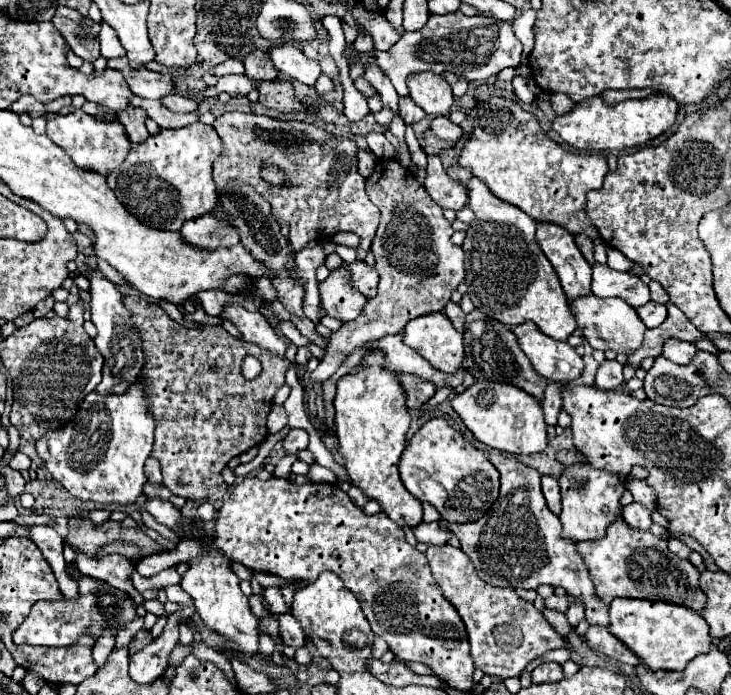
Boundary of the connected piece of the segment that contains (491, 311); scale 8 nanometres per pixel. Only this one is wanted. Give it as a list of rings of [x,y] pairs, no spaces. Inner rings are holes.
[[[477,177],[469,181],[467,207],[475,213],[475,223],[469,225],[463,241],[465,283],[473,305],[507,327],[533,321],[545,335],[565,341],[577,323],[567,309],[567,297],[555,269],[535,241],[535,219],[495,197]]]

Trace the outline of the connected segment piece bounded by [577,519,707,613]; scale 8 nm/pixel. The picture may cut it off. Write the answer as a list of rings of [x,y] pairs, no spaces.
[[[623,519],[613,521],[603,539],[577,543],[577,553],[583,557],[595,583],[595,593],[605,605],[615,597],[629,597],[675,603],[701,613],[707,603],[707,597],[703,597],[699,589],[699,569],[687,559],[675,557],[675,553],[667,549],[665,539],[655,537],[651,531],[631,529]]]

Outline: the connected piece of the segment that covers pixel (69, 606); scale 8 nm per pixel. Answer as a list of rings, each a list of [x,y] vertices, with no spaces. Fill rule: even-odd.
[[[87,575],[73,577],[79,583],[79,599],[73,601],[37,601],[29,613],[29,617],[15,629],[15,643],[17,645],[49,645],[49,647],[61,647],[61,645],[73,645],[83,631],[89,631],[95,639],[107,625],[103,613],[97,607],[97,589],[111,589],[107,583],[91,579]]]

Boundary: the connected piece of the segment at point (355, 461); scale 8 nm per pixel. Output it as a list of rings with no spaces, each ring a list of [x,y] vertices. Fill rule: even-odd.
[[[381,349],[371,351],[363,359],[361,371],[345,375],[337,383],[335,395],[335,437],[337,451],[343,455],[351,485],[359,487],[367,499],[381,505],[381,511],[393,519],[399,527],[413,527],[421,521],[421,501],[415,499],[403,485],[397,471],[399,457],[405,449],[405,433],[411,423],[411,415],[405,407],[405,391],[397,381],[395,371],[383,369],[385,353]]]

